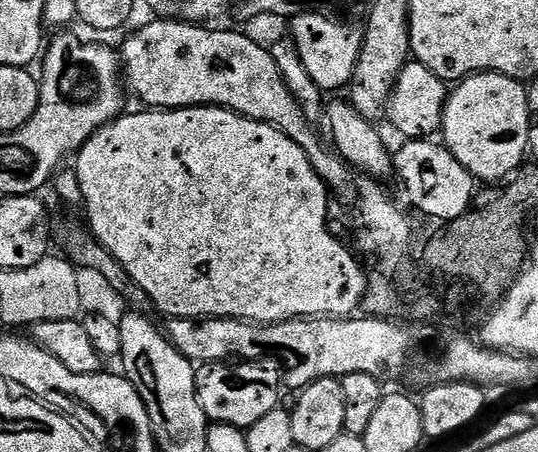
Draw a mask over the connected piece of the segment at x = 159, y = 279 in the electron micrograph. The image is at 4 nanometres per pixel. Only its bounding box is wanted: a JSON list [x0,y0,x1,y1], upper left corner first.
[76,105,368,323]

